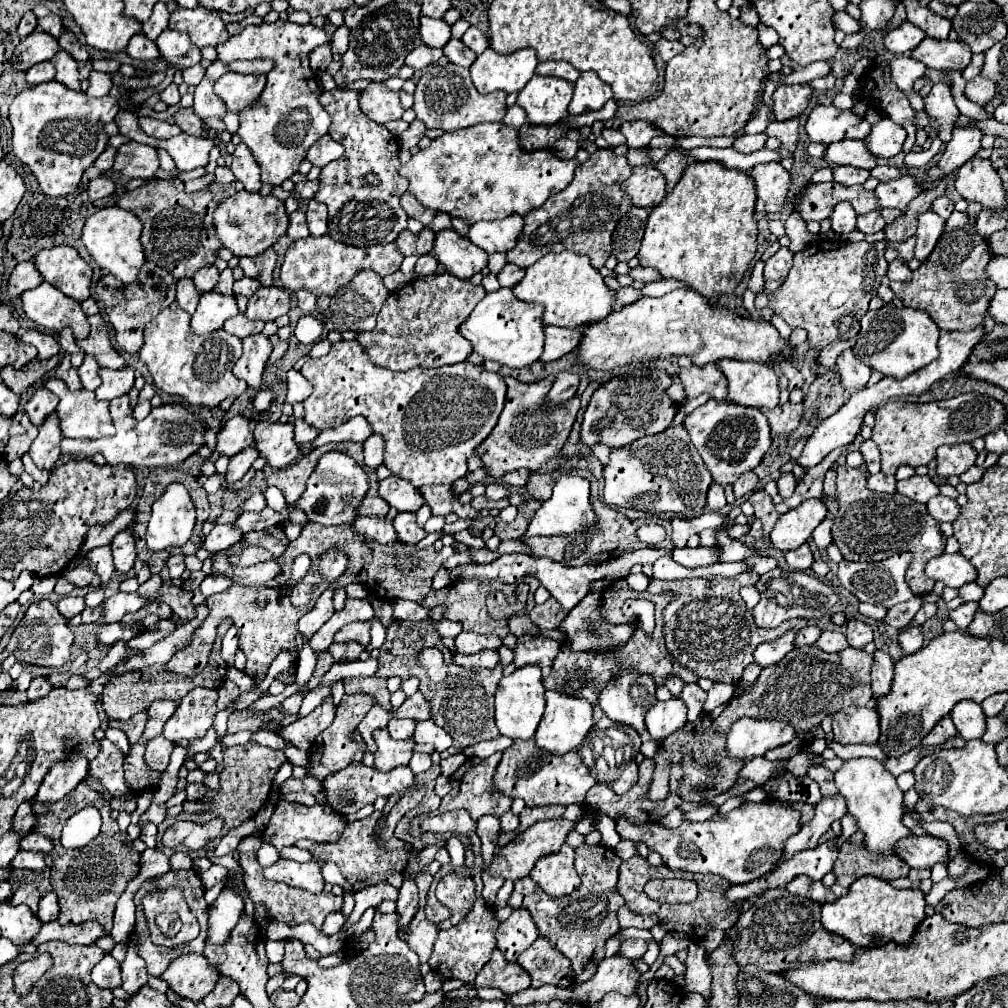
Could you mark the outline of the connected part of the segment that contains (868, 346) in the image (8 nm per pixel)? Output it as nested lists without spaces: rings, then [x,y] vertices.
[[[884,305],[882,309],[868,311],[862,317],[862,329],[854,349],[856,349],[856,355],[862,361],[868,361],[872,369],[882,371],[886,377],[904,379],[906,375],[926,367],[938,357],[938,347],[936,347],[938,337],[940,337],[940,329],[924,311],[902,307],[898,313]]]

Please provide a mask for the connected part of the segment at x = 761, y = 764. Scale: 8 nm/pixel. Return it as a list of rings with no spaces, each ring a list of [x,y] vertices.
[[[756,757],[756,759],[752,759],[750,763],[746,763],[746,767],[742,769],[742,775],[740,775],[740,779],[752,779],[752,781],[756,781],[758,785],[764,785],[768,779],[770,779],[770,775],[772,775],[772,771],[776,769],[776,767],[786,767],[788,765],[788,761],[768,761],[768,759],[764,759],[764,757]]]

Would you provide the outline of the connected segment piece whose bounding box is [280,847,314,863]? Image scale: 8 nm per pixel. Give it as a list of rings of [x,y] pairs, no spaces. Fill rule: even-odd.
[[[288,847],[288,849],[282,849],[280,853],[282,853],[284,857],[288,857],[288,859],[298,861],[298,863],[304,863],[304,861],[314,861],[310,853],[302,853],[302,849],[298,849],[298,847]]]

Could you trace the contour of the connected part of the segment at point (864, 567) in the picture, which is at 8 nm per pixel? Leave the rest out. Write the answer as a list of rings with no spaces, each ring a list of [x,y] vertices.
[[[898,553],[894,557],[888,557],[886,561],[876,561],[876,563],[840,561],[838,579],[846,591],[850,591],[852,595],[858,597],[858,601],[874,603],[874,605],[882,605],[882,607],[890,609],[890,607],[894,607],[902,601],[908,601],[912,597],[912,591],[908,589],[908,585],[904,581],[904,571],[908,567],[910,557],[912,557],[910,553]]]

